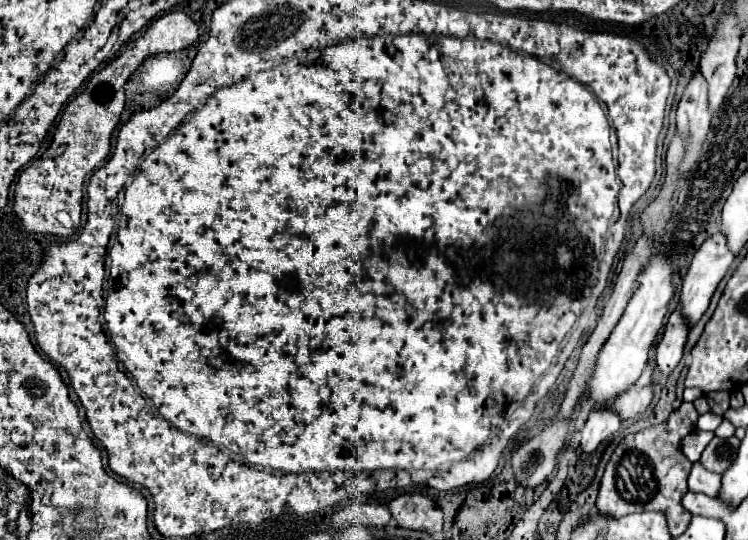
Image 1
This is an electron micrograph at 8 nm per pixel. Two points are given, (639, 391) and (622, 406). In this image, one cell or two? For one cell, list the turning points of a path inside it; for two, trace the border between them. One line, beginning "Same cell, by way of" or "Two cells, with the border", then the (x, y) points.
Same cell, by way of (631, 399)

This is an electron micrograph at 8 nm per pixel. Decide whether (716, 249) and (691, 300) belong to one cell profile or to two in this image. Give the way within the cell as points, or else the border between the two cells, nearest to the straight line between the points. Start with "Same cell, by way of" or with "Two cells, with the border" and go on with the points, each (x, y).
Same cell, by way of (710, 276)

